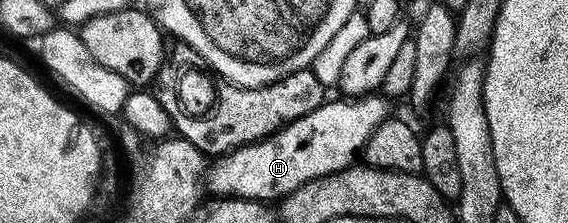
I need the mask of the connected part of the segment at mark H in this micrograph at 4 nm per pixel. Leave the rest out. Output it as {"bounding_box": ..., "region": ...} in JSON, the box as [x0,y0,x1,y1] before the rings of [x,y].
{"bounding_box":[206,96,390,200],"region":[[[365,96],[363,98],[353,98],[351,100],[340,100],[344,102],[332,102],[332,100],[325,100],[318,108],[314,108],[314,112],[310,112],[306,116],[302,116],[298,120],[294,120],[289,126],[282,127],[277,134],[270,135],[269,138],[264,138],[260,142],[252,142],[249,146],[239,146],[237,150],[233,150],[231,154],[226,154],[215,159],[216,162],[207,167],[206,170],[206,186],[216,193],[216,196],[231,196],[234,198],[251,198],[253,200],[279,200],[285,194],[294,192],[294,188],[298,188],[302,184],[306,184],[310,180],[314,180],[318,176],[326,176],[333,174],[339,170],[344,170],[348,166],[353,165],[361,157],[366,140],[370,140],[370,136],[374,132],[374,128],[378,128],[378,124],[382,124],[384,119],[389,117],[390,110],[388,110],[389,103],[380,96]]]}

